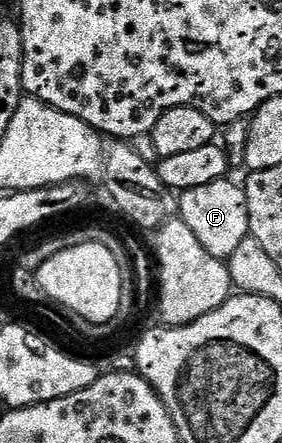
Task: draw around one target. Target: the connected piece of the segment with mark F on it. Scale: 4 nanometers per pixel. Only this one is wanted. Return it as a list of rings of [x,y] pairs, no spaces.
[[[232,179],[216,180],[211,186],[198,186],[179,196],[179,218],[199,238],[203,250],[215,258],[228,261],[244,240],[250,239],[249,215],[245,189],[240,183],[232,184]]]

